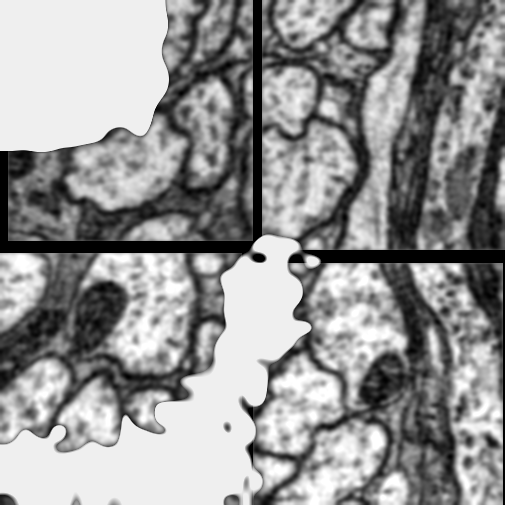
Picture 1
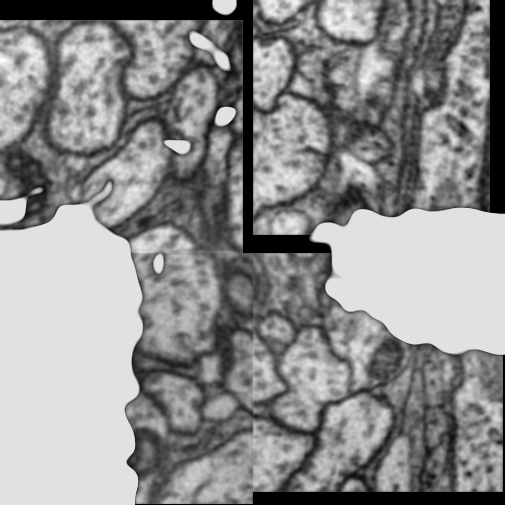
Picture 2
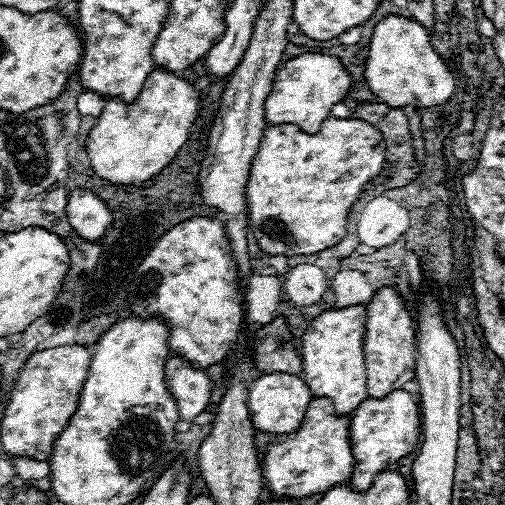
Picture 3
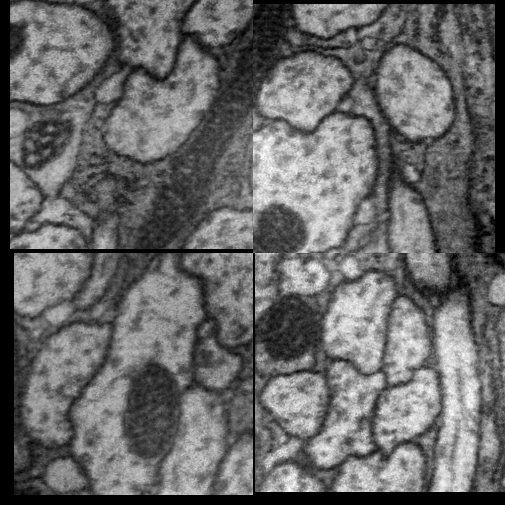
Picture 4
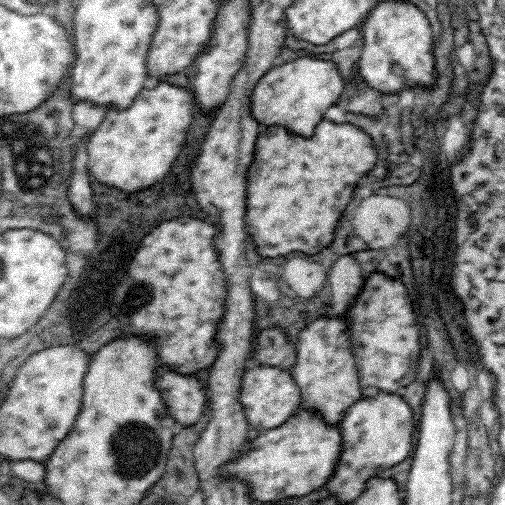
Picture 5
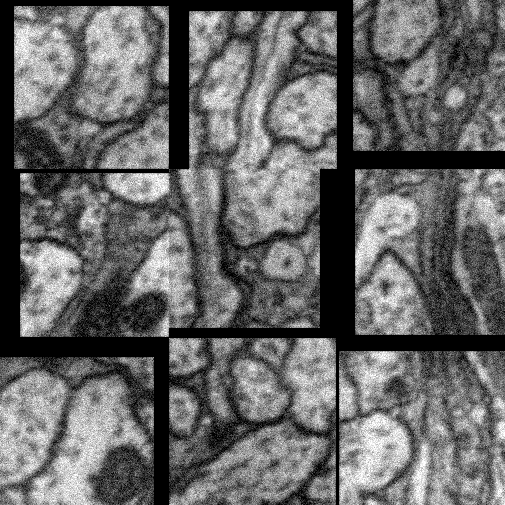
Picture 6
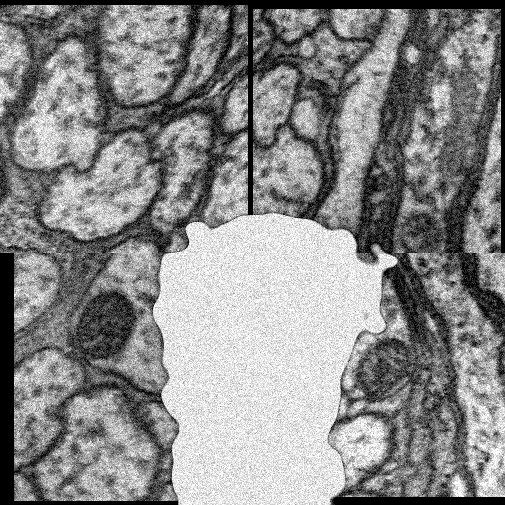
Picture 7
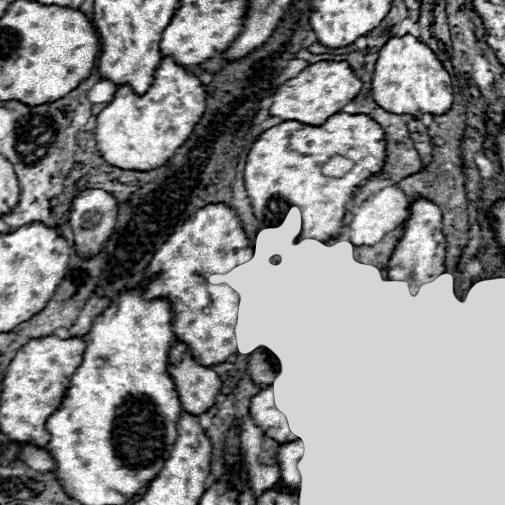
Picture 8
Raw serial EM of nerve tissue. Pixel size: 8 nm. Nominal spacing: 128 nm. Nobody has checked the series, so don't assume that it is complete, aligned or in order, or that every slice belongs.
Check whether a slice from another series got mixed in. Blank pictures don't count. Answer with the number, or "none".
none

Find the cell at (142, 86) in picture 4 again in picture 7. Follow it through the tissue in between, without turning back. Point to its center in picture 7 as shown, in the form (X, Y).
(93, 205)

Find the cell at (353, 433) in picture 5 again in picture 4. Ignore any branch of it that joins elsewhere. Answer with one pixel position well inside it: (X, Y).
(405, 412)

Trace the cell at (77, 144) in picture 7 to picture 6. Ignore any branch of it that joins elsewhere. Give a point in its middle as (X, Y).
(119, 42)

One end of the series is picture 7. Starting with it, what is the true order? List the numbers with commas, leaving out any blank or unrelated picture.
7, 1, 2, 6, 5, 3, 8, 4

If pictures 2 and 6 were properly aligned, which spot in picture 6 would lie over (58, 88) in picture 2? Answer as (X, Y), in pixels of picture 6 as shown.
(75, 79)

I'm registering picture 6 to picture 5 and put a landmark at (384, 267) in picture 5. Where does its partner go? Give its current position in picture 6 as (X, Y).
(401, 265)

